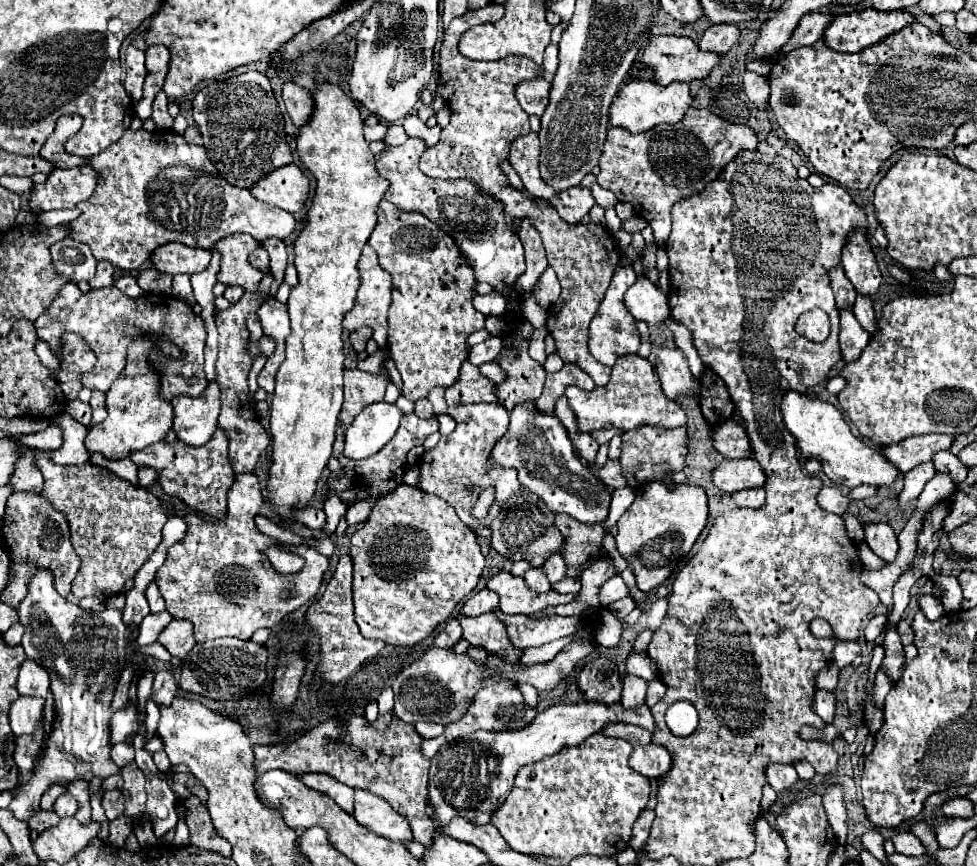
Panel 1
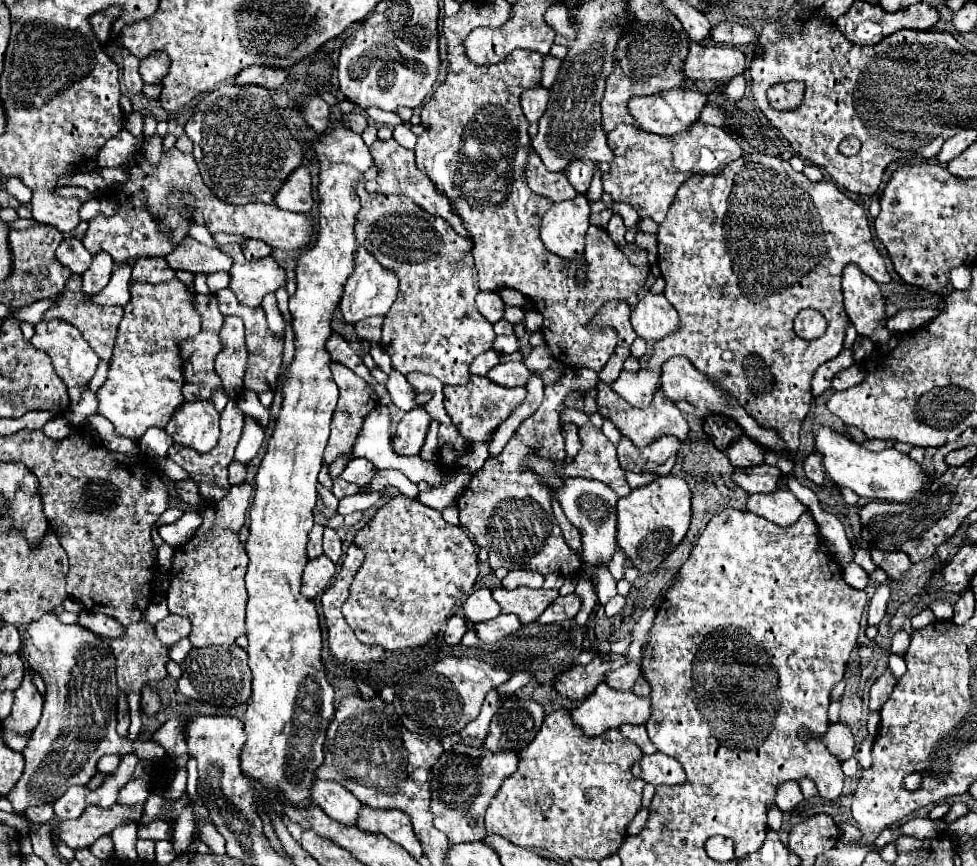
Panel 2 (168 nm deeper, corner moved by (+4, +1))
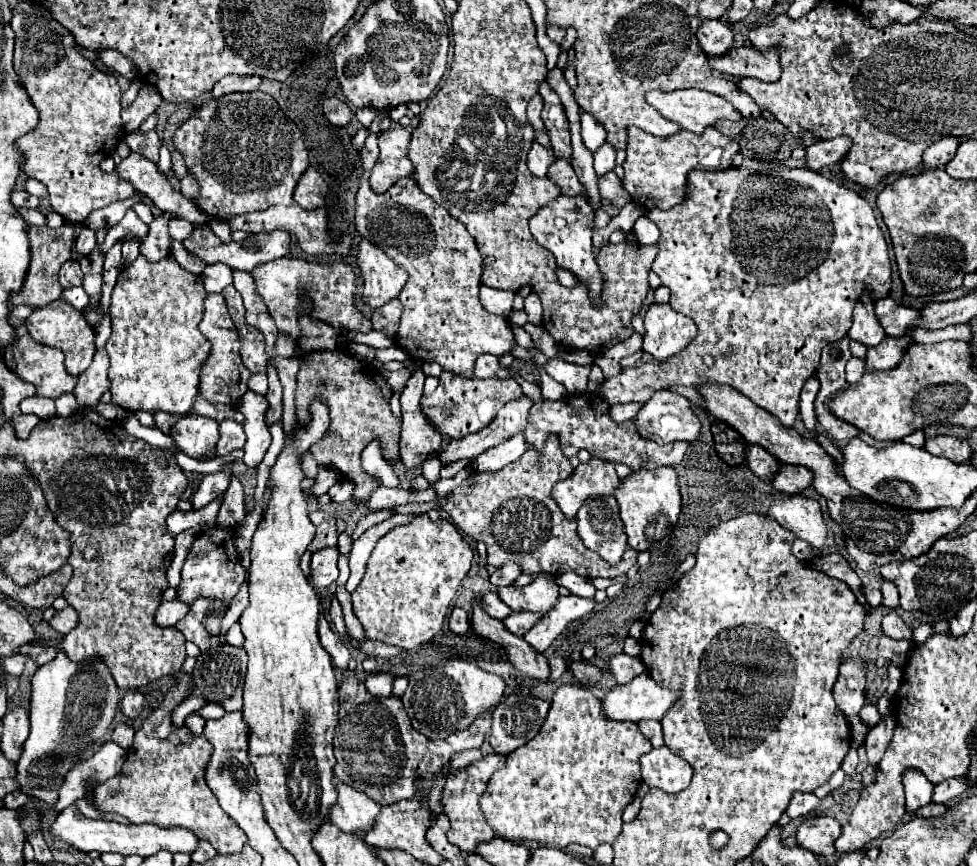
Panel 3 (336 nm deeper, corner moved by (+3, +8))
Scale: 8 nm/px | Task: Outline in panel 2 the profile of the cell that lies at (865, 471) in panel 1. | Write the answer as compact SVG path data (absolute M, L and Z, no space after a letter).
M821 425L815 433L815 451L823 455L825 473L839 485L855 491L859 497L875 497L887 501L907 501L915 497L921 489L927 475L923 473L921 465L911 461L905 453L897 449L885 449L881 453L869 451L867 447L855 443L847 435L835 431L829 425Z

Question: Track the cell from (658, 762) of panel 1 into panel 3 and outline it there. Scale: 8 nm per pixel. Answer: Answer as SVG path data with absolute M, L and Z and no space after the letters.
M656 748L640 758L642 780L650 788L664 790L668 794L682 792L692 780L692 766L680 756L672 754L670 748Z

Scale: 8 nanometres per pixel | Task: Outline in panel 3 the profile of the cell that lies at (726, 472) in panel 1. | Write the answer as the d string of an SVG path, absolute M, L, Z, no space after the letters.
M782 464L778 474L774 476L772 484L774 488L778 488L780 492L786 494L794 494L794 492L802 492L812 484L814 474L810 472L810 468L804 466L790 466L790 464Z

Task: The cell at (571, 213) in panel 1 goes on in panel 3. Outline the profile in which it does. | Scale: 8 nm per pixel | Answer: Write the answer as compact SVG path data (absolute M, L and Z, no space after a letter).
M558 196L550 204L546 204L532 220L530 220L530 232L542 244L548 248L558 268L564 268L576 276L578 282L584 282L588 286L588 294L594 306L598 306L602 290L604 290L604 276L598 270L596 258L592 254L592 234L594 234L594 210L582 196Z

